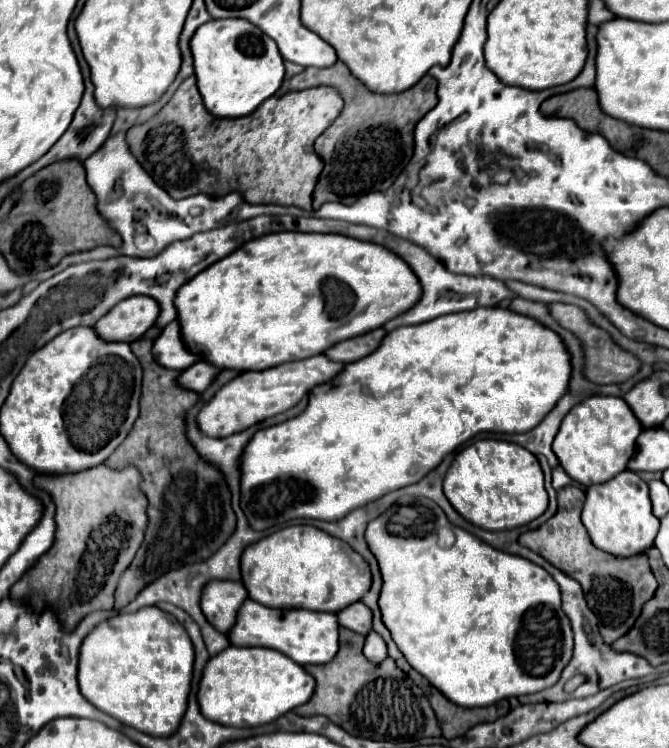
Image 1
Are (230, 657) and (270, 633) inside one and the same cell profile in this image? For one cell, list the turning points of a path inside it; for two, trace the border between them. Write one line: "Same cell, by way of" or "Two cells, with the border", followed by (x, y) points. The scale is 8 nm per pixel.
Two cells, with the border (232, 645), (272, 648), (286, 654), (291, 660), (305, 667)

